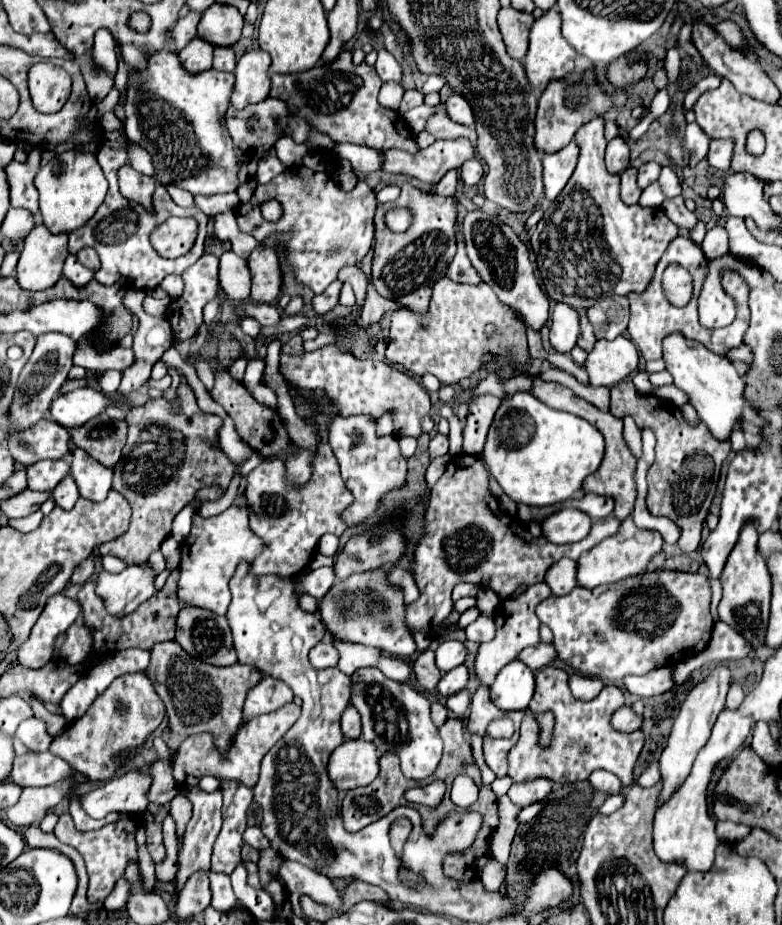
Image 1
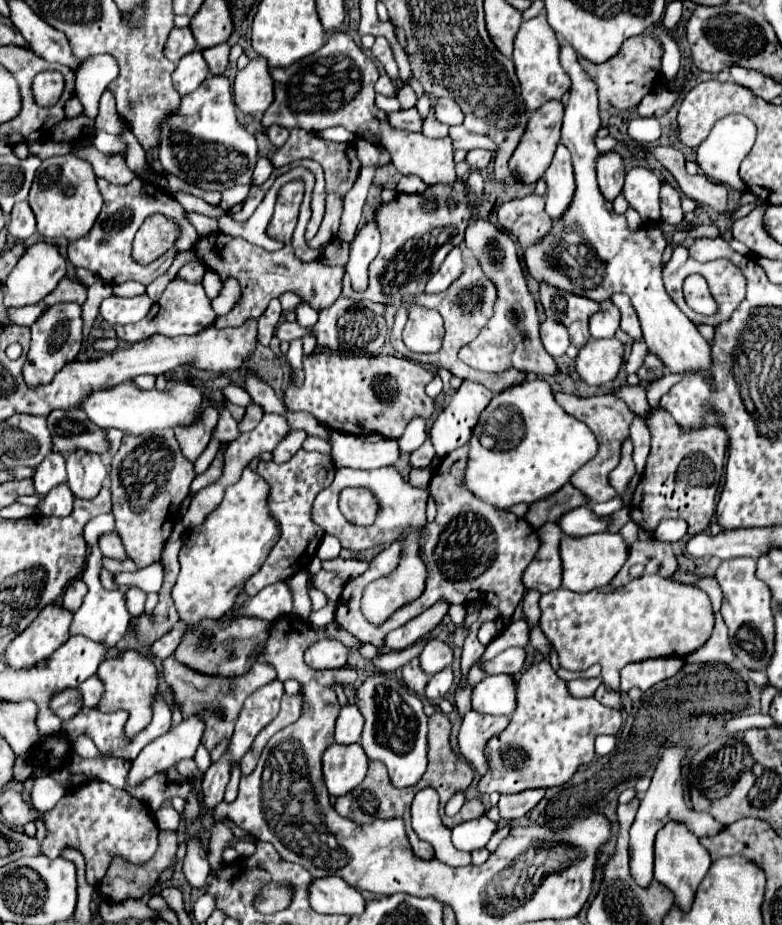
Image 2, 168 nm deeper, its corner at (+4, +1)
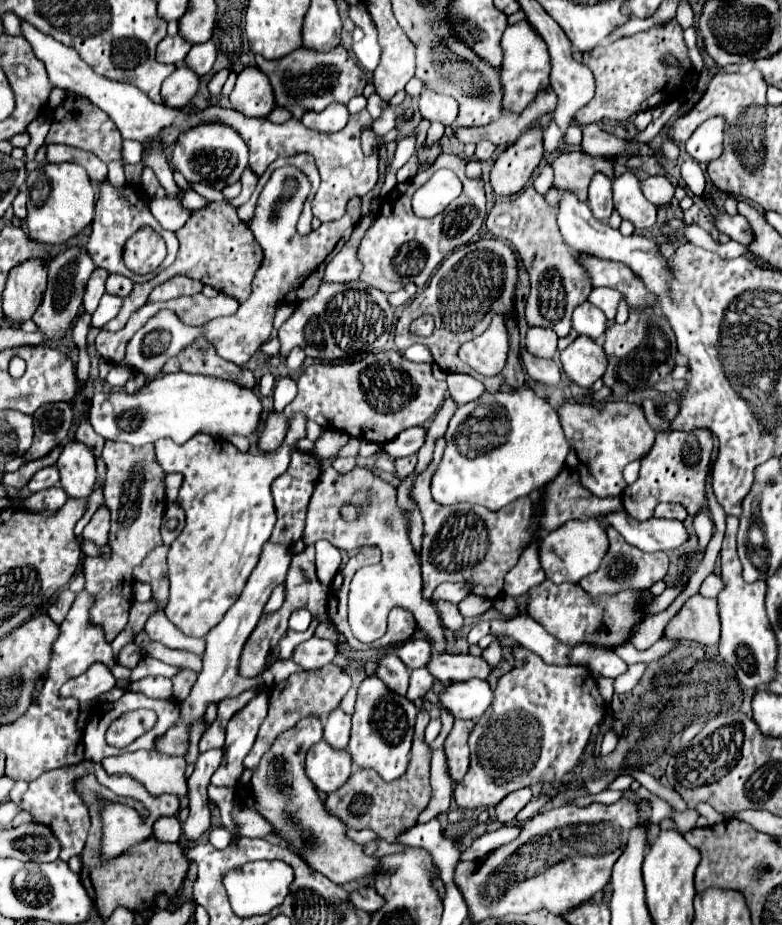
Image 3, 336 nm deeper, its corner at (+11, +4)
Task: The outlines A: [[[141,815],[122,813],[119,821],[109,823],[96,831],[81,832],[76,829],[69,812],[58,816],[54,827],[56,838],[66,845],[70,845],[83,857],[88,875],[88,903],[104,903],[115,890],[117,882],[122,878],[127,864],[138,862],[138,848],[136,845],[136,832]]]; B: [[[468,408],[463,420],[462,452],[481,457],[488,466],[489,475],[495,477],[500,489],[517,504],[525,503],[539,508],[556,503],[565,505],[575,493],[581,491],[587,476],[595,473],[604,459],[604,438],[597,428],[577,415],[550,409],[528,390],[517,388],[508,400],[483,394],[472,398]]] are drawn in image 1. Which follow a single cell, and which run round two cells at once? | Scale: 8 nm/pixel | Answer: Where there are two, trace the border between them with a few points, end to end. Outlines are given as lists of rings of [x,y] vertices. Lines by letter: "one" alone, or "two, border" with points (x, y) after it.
A: one
B: two, border (502, 400), (496, 408), (491, 424), (487, 429), (486, 439), (480, 456)

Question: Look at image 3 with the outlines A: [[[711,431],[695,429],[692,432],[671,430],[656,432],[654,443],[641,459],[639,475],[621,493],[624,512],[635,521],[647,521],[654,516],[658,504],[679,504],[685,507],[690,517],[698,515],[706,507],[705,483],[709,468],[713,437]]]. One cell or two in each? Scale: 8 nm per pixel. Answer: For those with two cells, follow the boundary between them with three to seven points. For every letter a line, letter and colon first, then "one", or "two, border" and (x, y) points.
A: one

